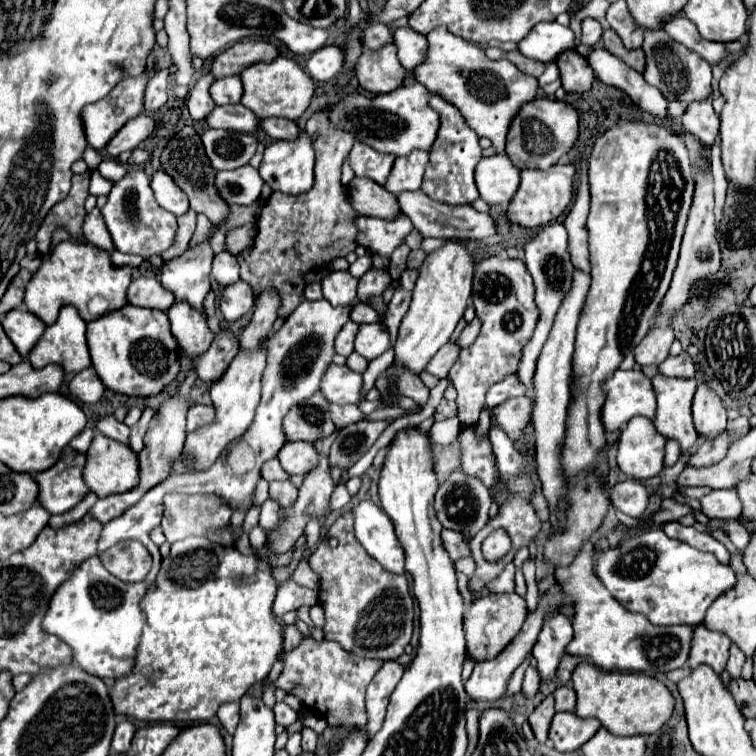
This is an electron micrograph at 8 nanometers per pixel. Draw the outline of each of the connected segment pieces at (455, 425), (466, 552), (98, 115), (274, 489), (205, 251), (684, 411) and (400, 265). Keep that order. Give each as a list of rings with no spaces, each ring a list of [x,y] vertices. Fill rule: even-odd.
[[[446,418],[446,420],[434,422],[428,432],[430,432],[428,436],[430,436],[432,446],[448,446],[448,444],[456,442],[456,438],[458,438],[460,420],[458,418]]]
[[[442,530],[442,540],[444,540],[444,548],[452,560],[460,560],[460,558],[470,556],[470,542],[460,532]]]
[[[154,70],[150,74],[140,74],[136,78],[128,78],[122,80],[104,100],[96,102],[96,104],[88,104],[82,112],[82,120],[84,120],[84,130],[86,130],[86,140],[94,150],[104,150],[106,144],[112,140],[112,136],[118,134],[118,130],[138,112],[142,112],[142,98],[144,98],[144,86],[146,80],[154,74]]]
[[[272,482],[270,484],[270,498],[280,504],[280,508],[294,506],[298,498],[298,488],[292,482]]]
[[[208,240],[196,248],[188,248],[180,258],[174,258],[164,264],[160,272],[160,284],[174,294],[176,300],[186,302],[190,308],[204,314],[204,300],[210,286],[210,266],[212,250]]]
[[[656,374],[652,378],[652,386],[658,398],[658,410],[654,420],[656,430],[666,438],[678,440],[682,452],[688,452],[700,436],[692,424],[692,414],[690,414],[696,380],[668,378],[668,376]]]
[[[404,243],[396,248],[390,257],[389,274],[392,280],[398,280],[401,273],[407,268],[406,262],[411,249]]]

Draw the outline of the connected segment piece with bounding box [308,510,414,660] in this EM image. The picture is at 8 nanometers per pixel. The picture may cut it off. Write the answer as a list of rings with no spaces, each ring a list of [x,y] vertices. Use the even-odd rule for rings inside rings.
[[[348,510],[328,526],[318,548],[308,560],[310,568],[320,576],[320,606],[326,614],[326,640],[342,644],[360,658],[398,660],[410,644],[414,630],[414,602],[406,576],[392,576],[372,560],[362,544],[352,536],[352,516]],[[328,538],[336,538],[338,546],[330,548]]]

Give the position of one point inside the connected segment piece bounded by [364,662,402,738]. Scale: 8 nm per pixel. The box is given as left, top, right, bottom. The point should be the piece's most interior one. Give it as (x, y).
(384, 682)

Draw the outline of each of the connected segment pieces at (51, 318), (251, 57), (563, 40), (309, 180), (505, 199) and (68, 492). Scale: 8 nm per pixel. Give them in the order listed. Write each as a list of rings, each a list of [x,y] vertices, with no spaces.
[[[60,242],[52,250],[52,254],[42,258],[40,268],[32,274],[30,282],[26,284],[24,292],[24,306],[28,312],[38,316],[46,326],[54,324],[58,318],[58,310],[66,304],[72,304],[80,318],[90,322],[100,314],[90,310],[90,302],[94,298],[104,300],[108,312],[126,306],[126,288],[132,282],[132,268],[130,266],[114,266],[110,260],[110,252],[90,246],[90,244],[74,244],[74,242]]]
[[[236,42],[214,58],[210,72],[214,78],[226,78],[256,62],[272,62],[276,56],[278,50],[268,42]]]
[[[540,22],[532,32],[518,44],[520,52],[540,62],[554,62],[562,52],[574,50],[574,32],[558,22]]]
[[[300,134],[294,142],[272,142],[264,150],[260,164],[262,180],[272,192],[300,196],[314,184],[314,150],[310,136]]]
[[[506,154],[482,158],[476,166],[476,186],[480,190],[480,198],[488,204],[500,204],[502,208],[506,208],[518,184],[520,170],[516,170]]]
[[[70,446],[62,450],[60,460],[48,468],[48,472],[40,472],[34,476],[38,482],[38,504],[46,508],[50,514],[64,514],[72,506],[76,506],[88,492],[84,484],[84,454],[78,454]]]

